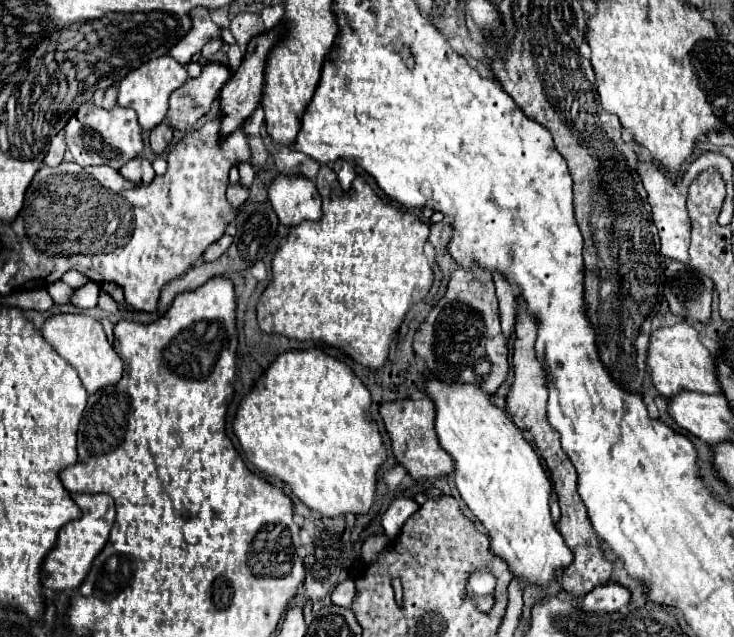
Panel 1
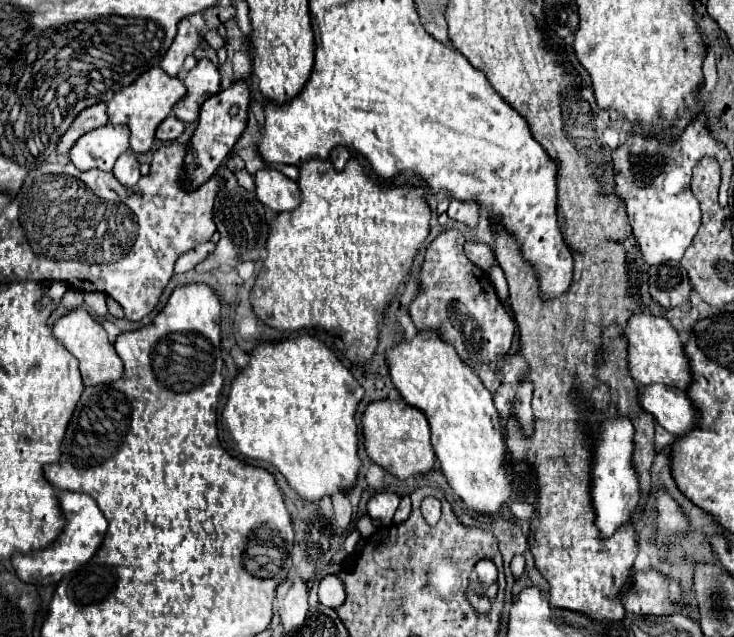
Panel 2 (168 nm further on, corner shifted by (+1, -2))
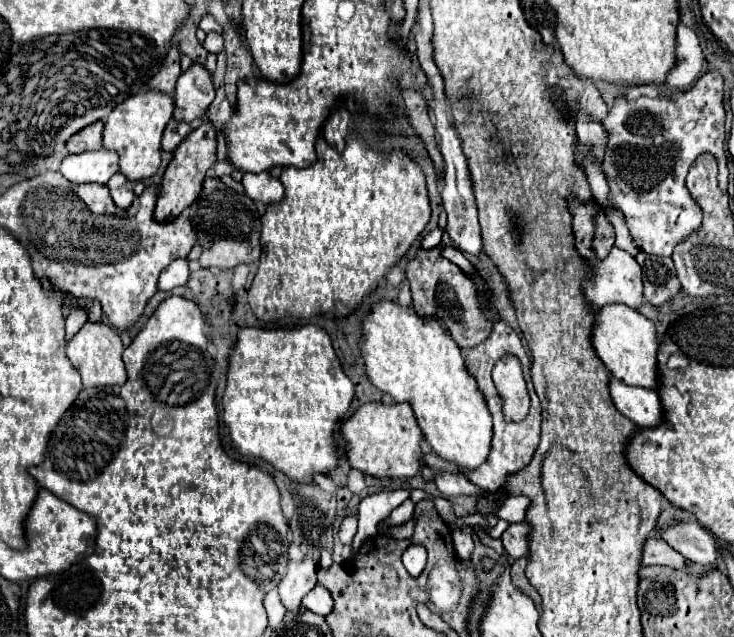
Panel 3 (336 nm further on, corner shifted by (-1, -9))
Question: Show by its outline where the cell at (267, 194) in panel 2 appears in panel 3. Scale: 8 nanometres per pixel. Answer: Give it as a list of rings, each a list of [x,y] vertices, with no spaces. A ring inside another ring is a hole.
[[[247,172],[243,176],[243,186],[245,186],[245,194],[251,196],[251,200],[255,202],[263,202],[263,204],[279,204],[279,200],[283,200],[285,196],[285,188],[281,184],[279,178],[271,176],[269,172]]]

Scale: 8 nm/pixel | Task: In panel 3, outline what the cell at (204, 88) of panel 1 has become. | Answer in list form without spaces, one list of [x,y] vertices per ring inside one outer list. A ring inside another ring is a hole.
[[[193,64],[177,80],[177,90],[175,90],[177,108],[173,118],[189,124],[207,112],[213,98],[215,98],[215,86],[211,74],[207,72],[205,66]]]

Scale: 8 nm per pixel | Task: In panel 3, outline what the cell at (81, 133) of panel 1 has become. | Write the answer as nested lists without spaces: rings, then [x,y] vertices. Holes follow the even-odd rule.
[[[105,148],[81,154],[69,154],[61,162],[61,174],[75,184],[85,182],[107,184],[107,180],[115,172],[119,172],[119,156],[115,156],[115,152]]]

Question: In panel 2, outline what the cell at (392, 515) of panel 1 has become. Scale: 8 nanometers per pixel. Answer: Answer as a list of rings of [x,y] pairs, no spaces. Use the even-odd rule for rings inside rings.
[[[385,491],[385,493],[375,493],[369,501],[367,501],[367,515],[371,519],[381,519],[383,525],[393,523],[393,513],[399,505],[399,495]]]

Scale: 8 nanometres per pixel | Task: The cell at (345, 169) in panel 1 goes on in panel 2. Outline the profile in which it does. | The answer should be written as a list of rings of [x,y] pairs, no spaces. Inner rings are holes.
[[[337,147],[337,149],[331,151],[331,161],[333,161],[333,165],[335,165],[337,171],[341,171],[345,167],[345,163],[349,161],[349,157],[351,157],[351,153],[347,151],[347,147]]]

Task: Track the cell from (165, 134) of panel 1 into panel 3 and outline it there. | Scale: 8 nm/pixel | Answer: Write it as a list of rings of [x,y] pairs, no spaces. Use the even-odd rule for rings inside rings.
[[[171,120],[163,132],[163,150],[167,152],[173,152],[183,140],[185,136],[191,132],[191,126],[185,124],[185,122],[177,122],[177,120]]]

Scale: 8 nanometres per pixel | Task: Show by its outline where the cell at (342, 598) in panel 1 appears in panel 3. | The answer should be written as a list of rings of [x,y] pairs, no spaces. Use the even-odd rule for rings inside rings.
[[[317,584],[305,598],[303,598],[303,606],[315,614],[327,616],[333,608],[333,596],[327,592],[327,588],[323,588],[321,584]]]

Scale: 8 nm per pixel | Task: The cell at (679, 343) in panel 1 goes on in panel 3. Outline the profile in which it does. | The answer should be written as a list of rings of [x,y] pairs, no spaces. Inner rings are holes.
[[[609,304],[597,312],[595,332],[593,332],[595,352],[607,366],[607,370],[621,380],[627,386],[643,386],[651,390],[659,390],[659,362],[657,362],[657,350],[659,350],[659,338],[655,332],[655,324],[639,314],[637,310],[631,310],[623,304]]]

